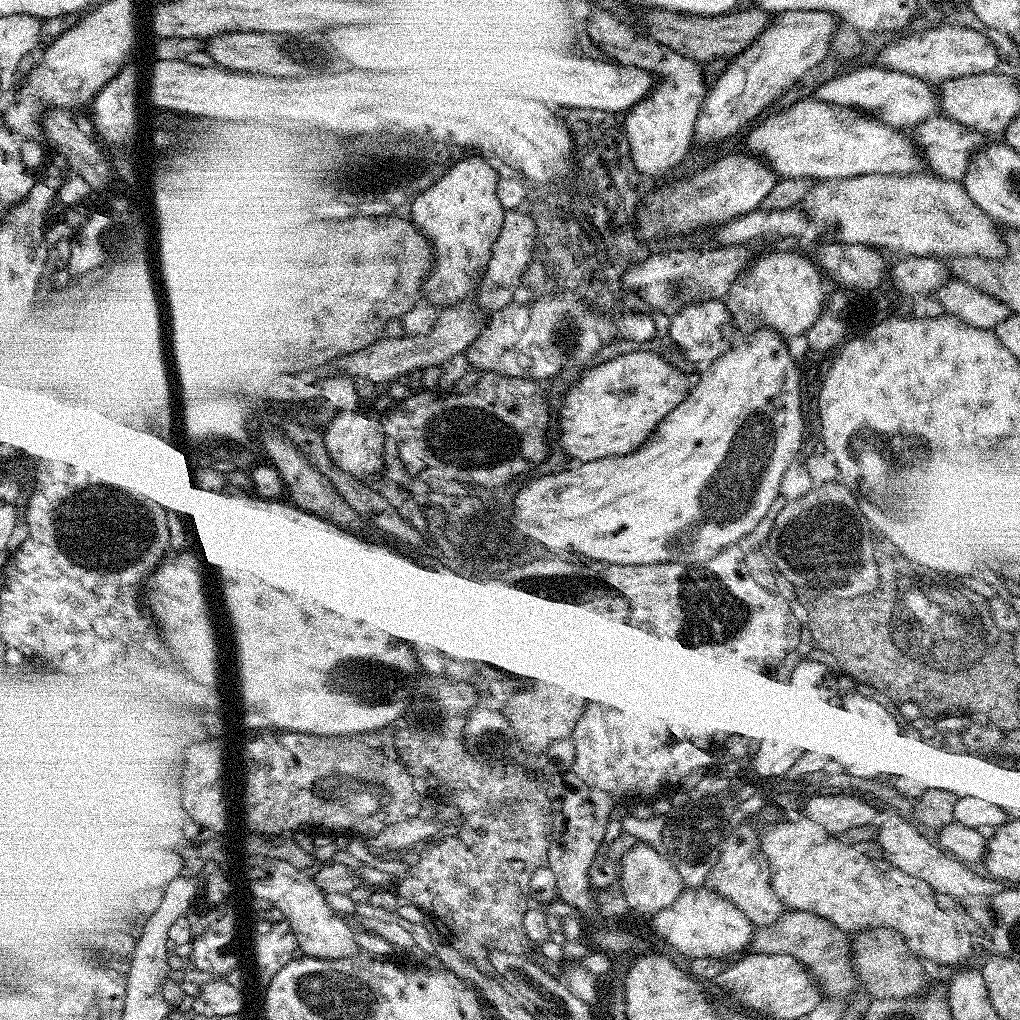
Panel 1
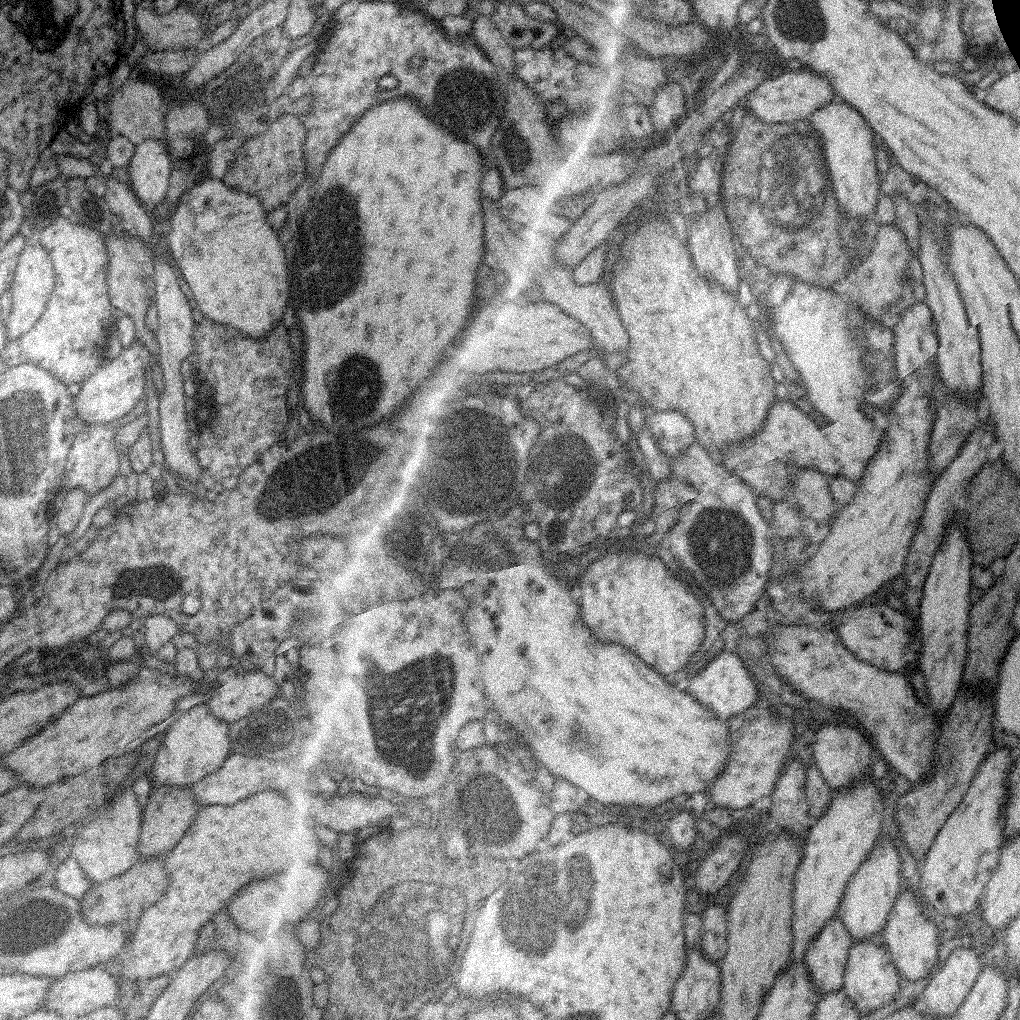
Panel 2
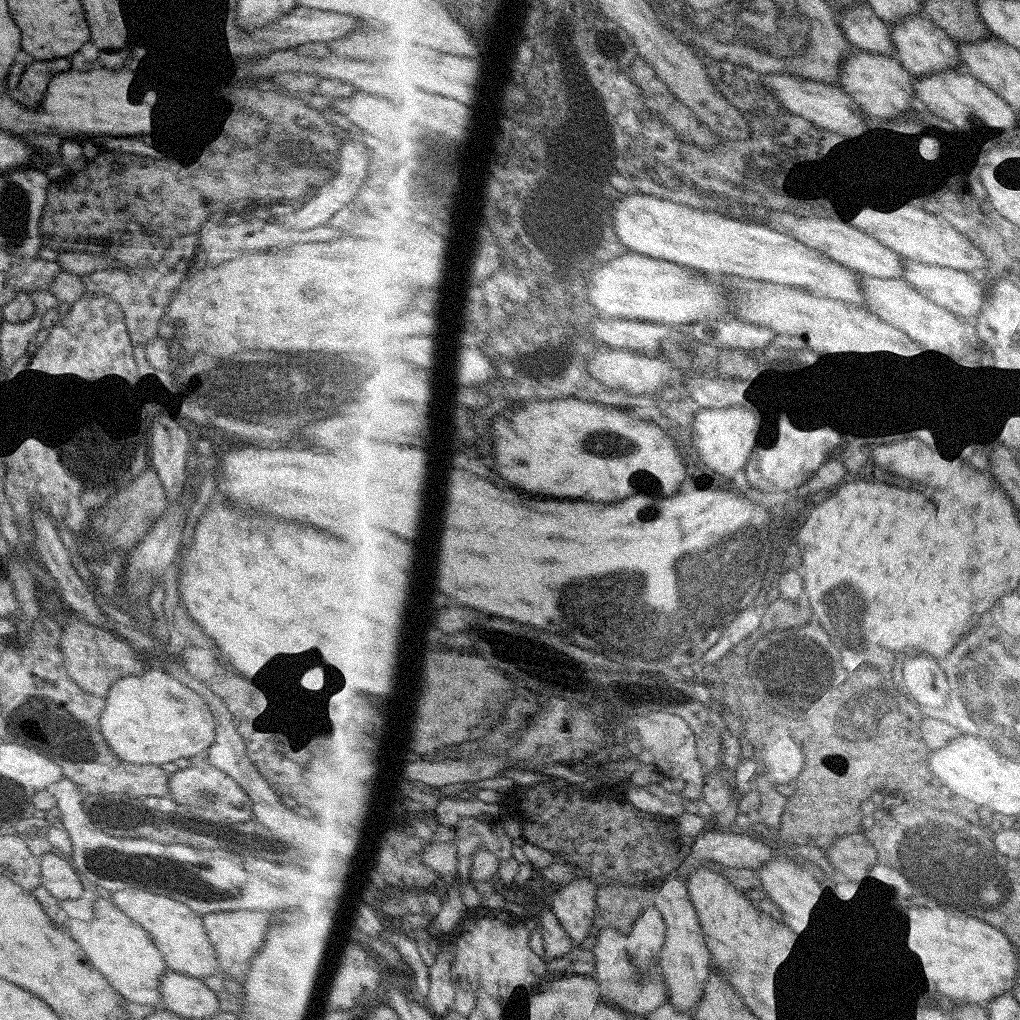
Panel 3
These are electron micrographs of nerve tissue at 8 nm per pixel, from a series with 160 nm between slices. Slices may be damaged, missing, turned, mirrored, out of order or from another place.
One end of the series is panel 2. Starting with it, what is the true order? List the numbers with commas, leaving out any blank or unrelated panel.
2, 1, 3

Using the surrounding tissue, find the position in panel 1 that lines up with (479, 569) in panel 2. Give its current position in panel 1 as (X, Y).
(576, 511)

